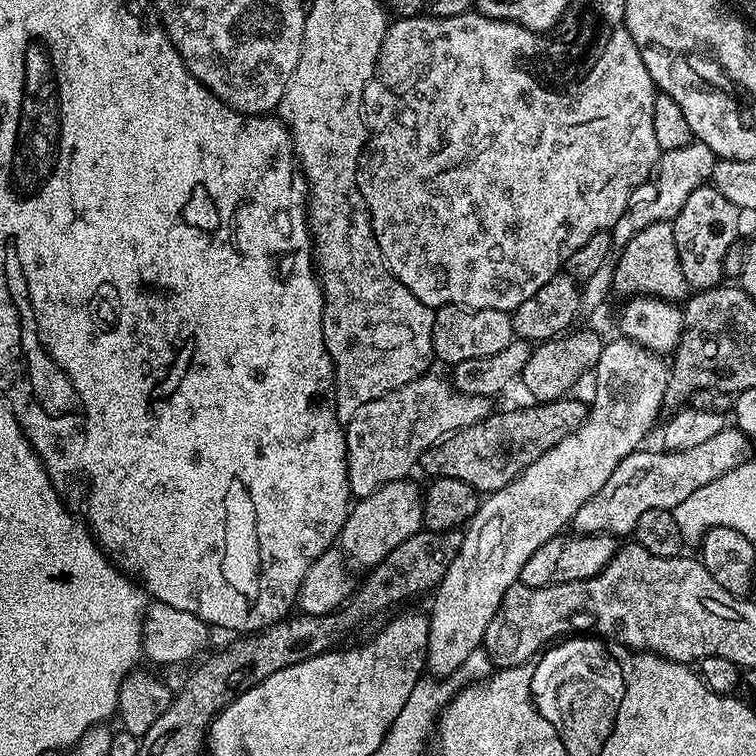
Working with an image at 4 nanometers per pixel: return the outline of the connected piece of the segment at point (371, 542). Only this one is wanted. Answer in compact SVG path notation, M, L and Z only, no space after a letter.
M405 478L383 484L374 494L361 497L351 505L338 537L339 551L349 561L357 560L365 566L376 565L396 546L424 528L422 488L410 481L411 479Z

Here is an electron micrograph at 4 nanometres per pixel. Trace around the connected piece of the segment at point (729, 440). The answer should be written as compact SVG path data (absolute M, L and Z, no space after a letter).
M725 426L714 438L702 442L702 446L693 446L691 450L670 452L644 452L637 450L630 453L606 478L606 486L598 490L584 503L582 510L573 518L571 527L577 533L593 536L599 532L606 532L610 536L623 538L624 535L635 533L638 518L646 514L646 510L675 510L679 504L686 502L694 490L702 490L714 478L722 478L722 474L730 474L739 464L749 459L749 437L745 436L735 426Z

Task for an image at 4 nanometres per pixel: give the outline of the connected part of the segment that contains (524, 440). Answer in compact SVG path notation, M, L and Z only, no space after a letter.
M572 399L550 400L532 406L536 408L516 408L513 412L489 414L486 419L427 448L420 455L419 467L424 468L428 478L458 478L458 482L466 482L481 494L502 490L502 486L518 478L532 462L542 458L542 454L558 446L558 442L584 423L590 414L589 405Z

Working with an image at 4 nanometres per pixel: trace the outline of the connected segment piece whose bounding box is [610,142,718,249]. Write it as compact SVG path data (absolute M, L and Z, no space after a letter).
M699 142L678 146L678 150L661 152L654 169L656 197L649 202L648 208L640 208L637 212L629 210L618 218L618 222L614 222L614 226L610 230L613 245L617 249L624 248L626 242L630 242L630 238L634 238L634 234L638 234L638 230L646 230L646 226L659 220L669 222L675 220L676 215L682 210L682 206L686 206L686 198L690 198L690 194L694 194L694 190L698 190L703 184L711 181L717 159L718 157L710 150L710 146Z

